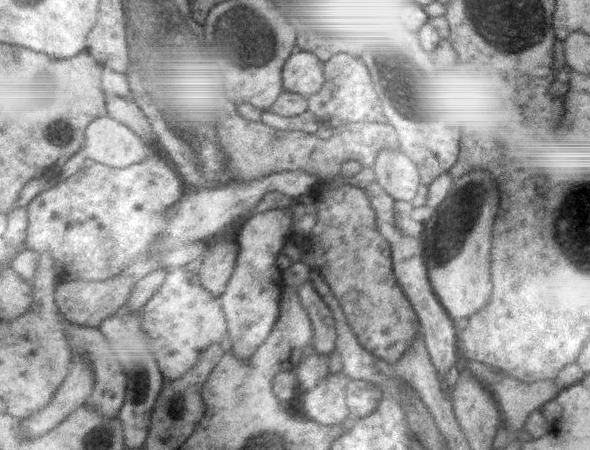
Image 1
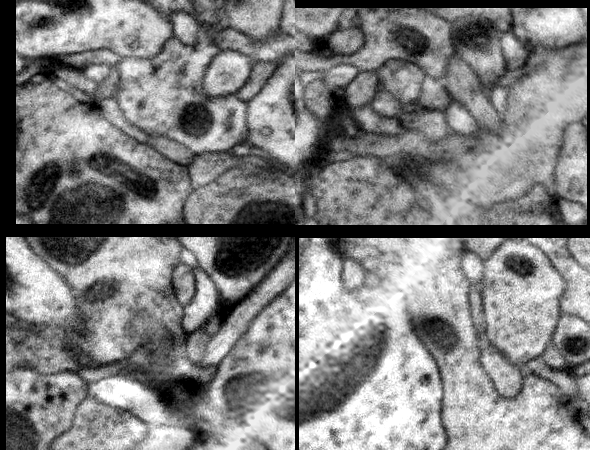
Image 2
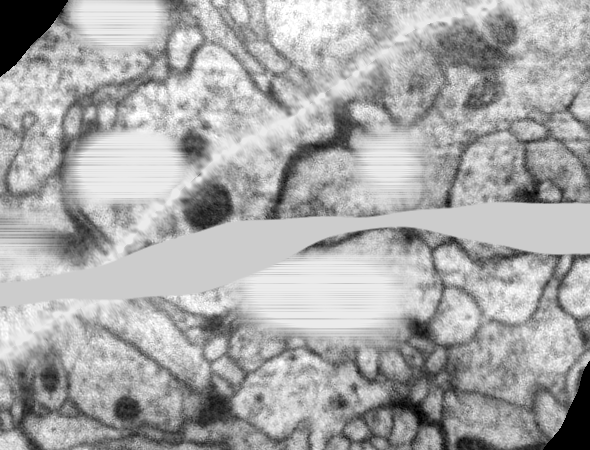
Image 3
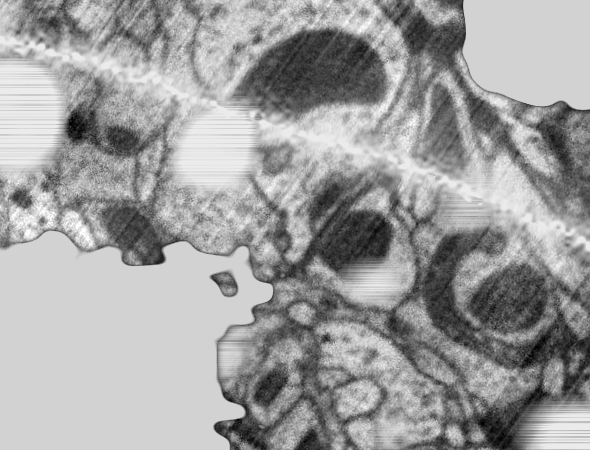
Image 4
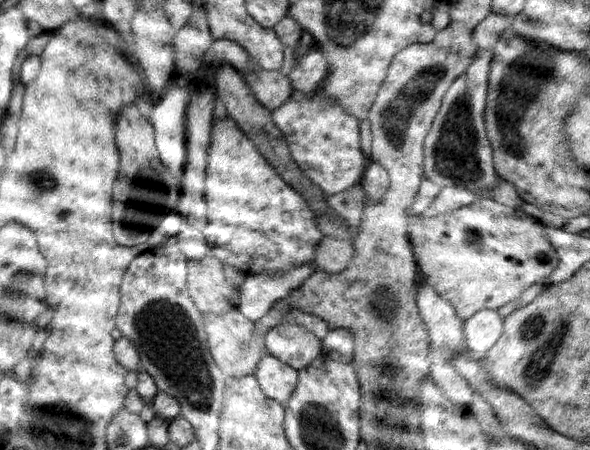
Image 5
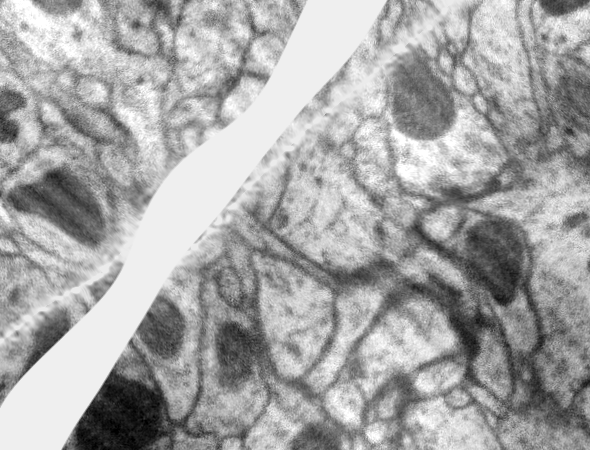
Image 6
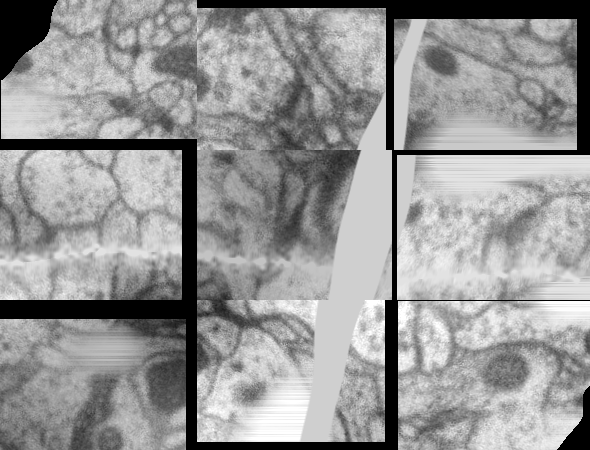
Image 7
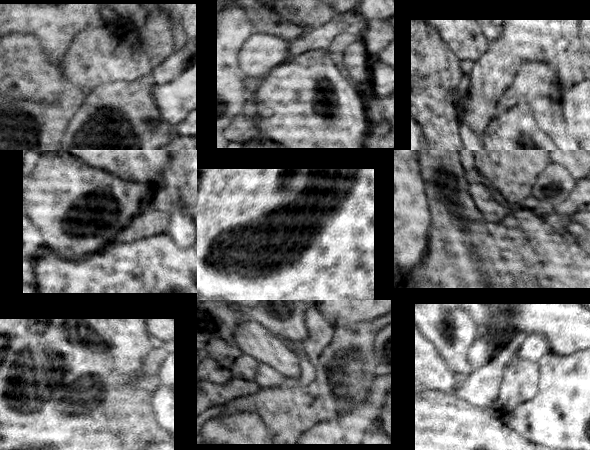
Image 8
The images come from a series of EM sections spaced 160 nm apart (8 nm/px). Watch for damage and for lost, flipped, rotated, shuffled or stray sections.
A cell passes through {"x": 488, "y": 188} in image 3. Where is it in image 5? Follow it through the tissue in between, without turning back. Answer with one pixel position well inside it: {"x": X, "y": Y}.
{"x": 456, "y": 388}

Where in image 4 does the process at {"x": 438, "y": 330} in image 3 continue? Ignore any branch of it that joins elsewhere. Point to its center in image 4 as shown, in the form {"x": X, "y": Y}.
{"x": 355, "y": 397}

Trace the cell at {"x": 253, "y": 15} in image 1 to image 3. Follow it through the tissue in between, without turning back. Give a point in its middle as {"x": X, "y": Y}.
{"x": 507, "y": 291}

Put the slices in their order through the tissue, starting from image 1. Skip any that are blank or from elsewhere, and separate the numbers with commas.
1, 5, 6, 7, 3, 8, 2, 4

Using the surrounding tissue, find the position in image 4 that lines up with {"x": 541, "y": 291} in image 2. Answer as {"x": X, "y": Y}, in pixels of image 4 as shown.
{"x": 94, "y": 107}

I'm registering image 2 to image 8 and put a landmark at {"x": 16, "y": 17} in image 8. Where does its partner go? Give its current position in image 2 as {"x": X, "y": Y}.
{"x": 27, "y": 322}

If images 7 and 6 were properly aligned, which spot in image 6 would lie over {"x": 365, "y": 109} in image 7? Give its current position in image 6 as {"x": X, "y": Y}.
{"x": 495, "y": 254}

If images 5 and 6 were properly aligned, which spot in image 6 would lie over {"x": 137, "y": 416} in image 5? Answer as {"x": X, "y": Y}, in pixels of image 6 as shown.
{"x": 452, "y": 24}

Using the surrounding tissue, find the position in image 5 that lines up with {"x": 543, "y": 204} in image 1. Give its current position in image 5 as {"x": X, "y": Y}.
{"x": 57, "y": 221}

